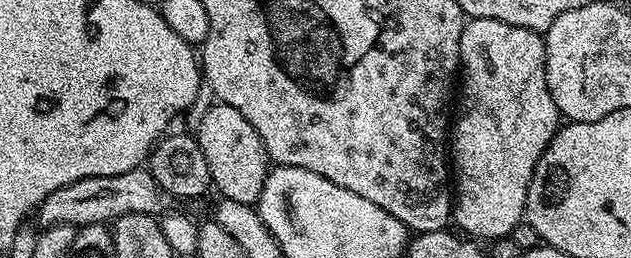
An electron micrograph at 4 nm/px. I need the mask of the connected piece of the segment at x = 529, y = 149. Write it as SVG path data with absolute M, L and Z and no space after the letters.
M469 18L463 28L463 36L459 40L459 52L461 53L461 64L459 67L459 102L461 98L461 115L456 115L451 126L451 174L455 179L455 205L452 217L458 231L477 238L489 238L496 240L512 235L515 224L523 221L525 216L525 205L527 204L527 188L531 184L531 176L535 172L535 164L539 156L551 144L559 129L559 115L555 100L551 100L551 92L547 88L547 68L545 67L545 39L536 30L528 30L515 24L503 24L503 20L491 20L490 18Z

